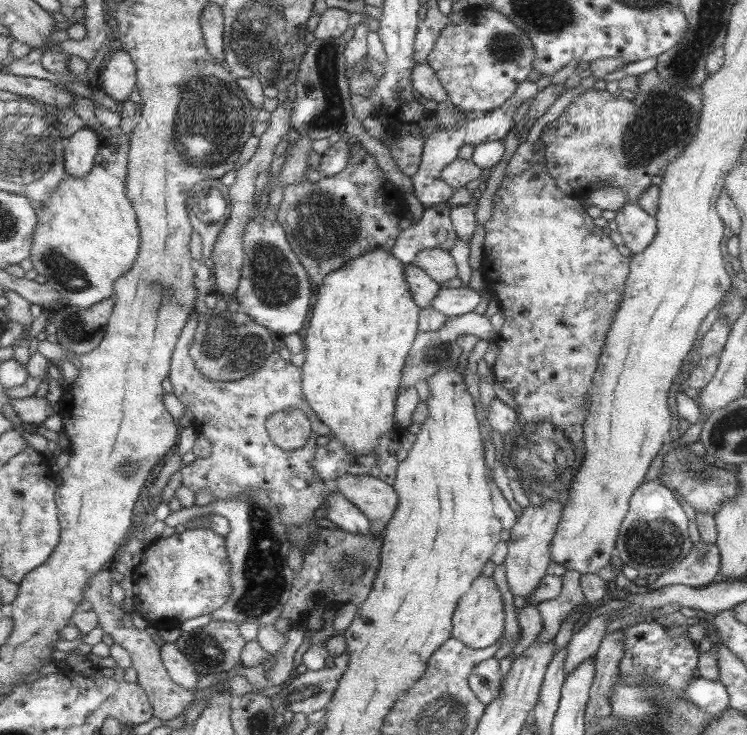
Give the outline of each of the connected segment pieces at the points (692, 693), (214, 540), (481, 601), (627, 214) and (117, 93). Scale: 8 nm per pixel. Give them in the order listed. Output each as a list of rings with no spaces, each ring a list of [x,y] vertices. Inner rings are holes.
[[[691,678],[687,688],[681,696],[697,706],[699,711],[705,711],[707,715],[721,716],[728,708],[727,691],[718,680],[706,678]]]
[[[209,528],[186,529],[181,534],[174,533],[169,538],[159,537],[153,543],[146,544],[142,554],[143,561],[132,568],[130,577],[139,589],[133,598],[134,610],[146,620],[148,626],[157,630],[178,628],[189,618],[219,609],[219,606],[230,597],[231,564],[226,554],[226,542],[222,536],[215,534]]]
[[[491,576],[475,578],[470,590],[467,590],[454,610],[451,634],[455,640],[460,640],[463,646],[471,649],[487,648],[495,644],[503,632],[503,602],[499,594]]]
[[[625,203],[615,212],[613,220],[616,222],[616,230],[623,239],[623,246],[631,251],[629,258],[642,252],[653,240],[656,233],[655,217],[649,216],[637,203]]]
[[[117,50],[111,58],[103,62],[97,86],[109,98],[121,104],[135,91],[135,68],[126,52]]]

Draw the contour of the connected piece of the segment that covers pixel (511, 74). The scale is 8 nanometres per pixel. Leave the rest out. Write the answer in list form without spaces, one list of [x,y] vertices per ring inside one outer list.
[[[468,7],[465,12],[465,20],[459,24],[447,24],[439,32],[439,37],[427,56],[425,63],[431,67],[435,77],[446,90],[449,103],[455,108],[467,114],[486,113],[498,109],[506,102],[511,94],[515,93],[519,83],[523,83],[529,70],[533,69],[534,48],[530,39],[515,27],[509,19],[497,12],[485,8]]]

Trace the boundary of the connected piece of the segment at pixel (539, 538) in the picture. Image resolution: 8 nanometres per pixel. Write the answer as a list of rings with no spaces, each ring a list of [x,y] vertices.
[[[543,500],[541,505],[530,505],[522,510],[521,516],[516,518],[517,522],[510,529],[510,536],[506,541],[507,554],[503,565],[508,593],[512,597],[523,597],[524,599],[529,597],[546,574],[545,570],[551,556],[551,539],[557,533],[562,505],[563,501],[560,500]]]

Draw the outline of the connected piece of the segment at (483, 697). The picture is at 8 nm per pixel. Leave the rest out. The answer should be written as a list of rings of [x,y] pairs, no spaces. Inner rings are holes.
[[[497,656],[475,664],[467,676],[468,687],[481,704],[489,704],[499,696],[502,675],[499,673]]]

